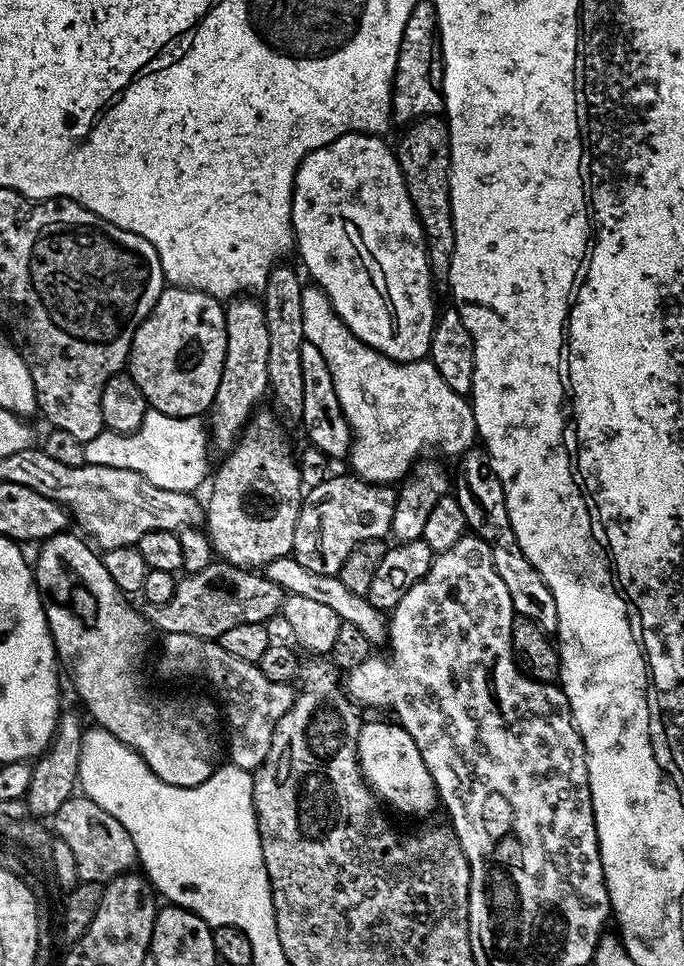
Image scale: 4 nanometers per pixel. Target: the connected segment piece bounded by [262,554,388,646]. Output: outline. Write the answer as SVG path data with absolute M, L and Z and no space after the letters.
M291 554L282 558L274 558L274 562L265 564L262 575L270 578L270 582L274 582L289 596L311 598L314 601L323 602L325 606L330 606L330 610L334 610L334 614L338 614L338 618L343 623L358 626L358 630L362 630L362 634L366 634L366 638L372 645L380 646L380 644L383 645L387 641L388 620L385 613L381 609L375 608L368 601L367 595L359 596L348 590L337 575L314 574L314 570L306 570L306 566L302 566L302 562L295 560Z

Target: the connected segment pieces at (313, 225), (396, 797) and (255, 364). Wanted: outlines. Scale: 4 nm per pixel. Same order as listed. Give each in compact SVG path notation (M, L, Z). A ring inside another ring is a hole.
M351 132L321 148L315 148L302 162L296 171L296 185L292 191L292 231L294 244L300 248L300 260L304 263L303 271L312 275L311 283L330 298L332 308L342 318L342 322L366 346L386 354L392 360L423 360L428 356L428 347L432 341L432 331L436 329L438 307L432 297L432 267L428 261L428 251L424 241L424 231L418 222L418 214L410 202L410 194L406 190L406 182L402 178L400 163L396 161L396 153L391 143L370 132Z
M376 720L373 724L361 723L356 749L365 784L389 809L392 807L412 816L424 816L432 807L437 807L436 783L432 781L430 770L426 770L426 762L422 762L414 738L410 738L406 729L395 722L383 724Z
M241 294L227 301L224 317L226 358L222 362L222 378L206 420L211 447L215 451L217 448L220 454L226 454L233 448L244 427L261 407L260 399L269 395L266 361L270 355L270 330L266 330L263 303L251 295Z

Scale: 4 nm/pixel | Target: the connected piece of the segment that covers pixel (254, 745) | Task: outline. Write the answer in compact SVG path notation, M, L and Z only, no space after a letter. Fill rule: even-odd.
M167 634L163 640L161 670L168 676L201 676L212 683L222 713L222 724L226 729L227 759L242 770L255 773L270 750L274 730L282 714L290 710L293 685L270 682L270 678L262 674L259 663L251 664L242 658L234 658L234 654L226 654L226 650L222 650L215 640L203 640L190 634Z

